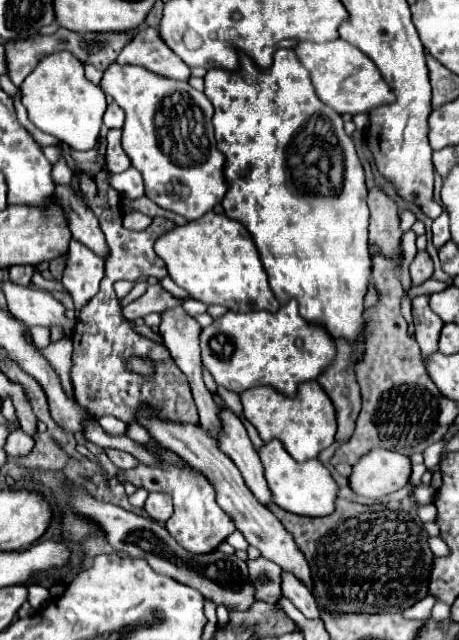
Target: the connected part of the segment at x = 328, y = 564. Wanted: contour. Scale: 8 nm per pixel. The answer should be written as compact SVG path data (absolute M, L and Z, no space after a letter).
M340 498L336 502L336 512L332 516L324 516L322 520L312 520L284 512L276 508L276 504L270 504L270 510L294 536L296 546L302 550L302 554L310 564L312 590L320 612L328 610L332 614L380 614L380 612L400 614L406 608L414 606L418 600L426 598L434 556L428 546L428 532L422 528L422 522L418 518L414 498L410 498L410 504L406 506L404 500L364 506Z

